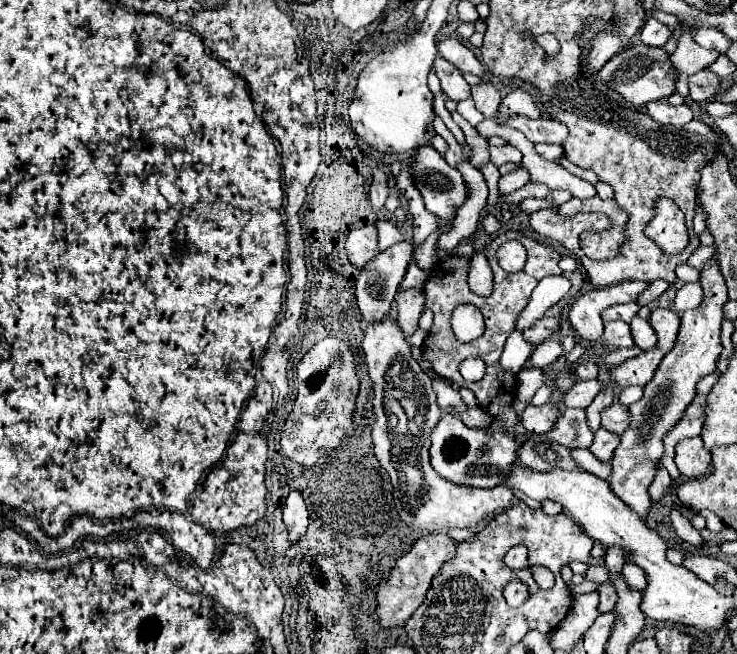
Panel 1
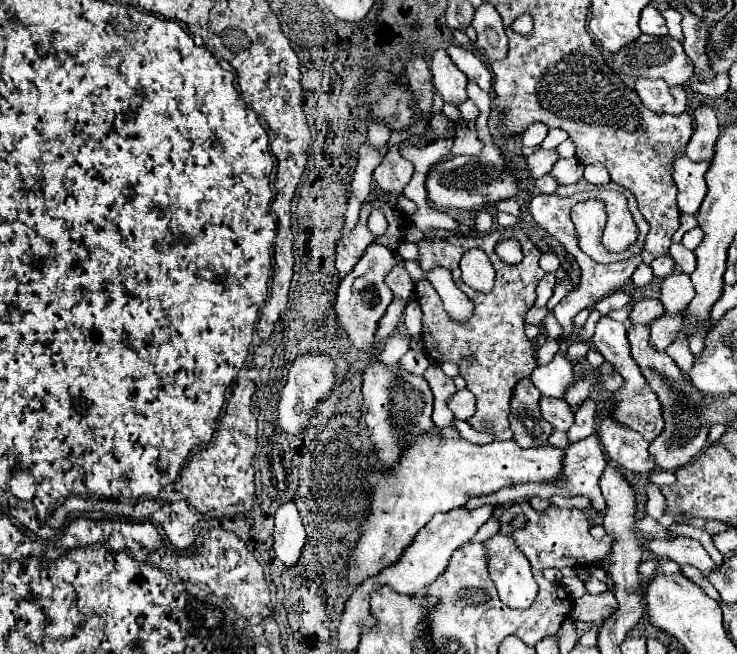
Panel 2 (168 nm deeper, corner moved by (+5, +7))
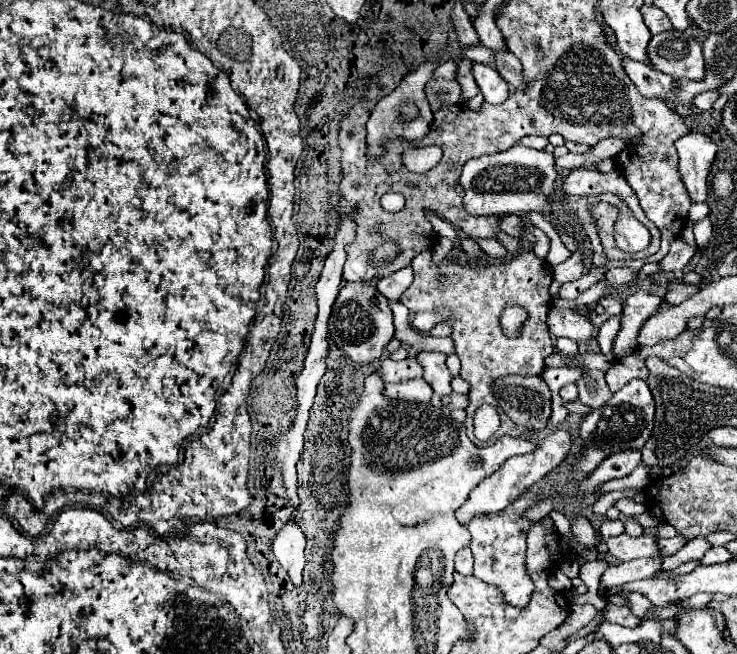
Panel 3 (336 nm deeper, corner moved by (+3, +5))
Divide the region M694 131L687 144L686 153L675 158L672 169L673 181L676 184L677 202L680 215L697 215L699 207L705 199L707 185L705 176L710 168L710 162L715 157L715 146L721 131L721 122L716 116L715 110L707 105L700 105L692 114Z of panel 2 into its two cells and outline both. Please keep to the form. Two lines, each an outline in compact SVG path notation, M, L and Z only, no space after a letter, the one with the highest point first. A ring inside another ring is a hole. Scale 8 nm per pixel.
M700 105L692 114L694 131L687 144L685 155L689 160L704 162L714 160L715 146L721 131L721 122L715 110L707 105Z
M685 154L675 158L672 175L678 191L677 202L680 215L697 215L707 192L705 176L709 168L709 161L695 162L689 160Z

